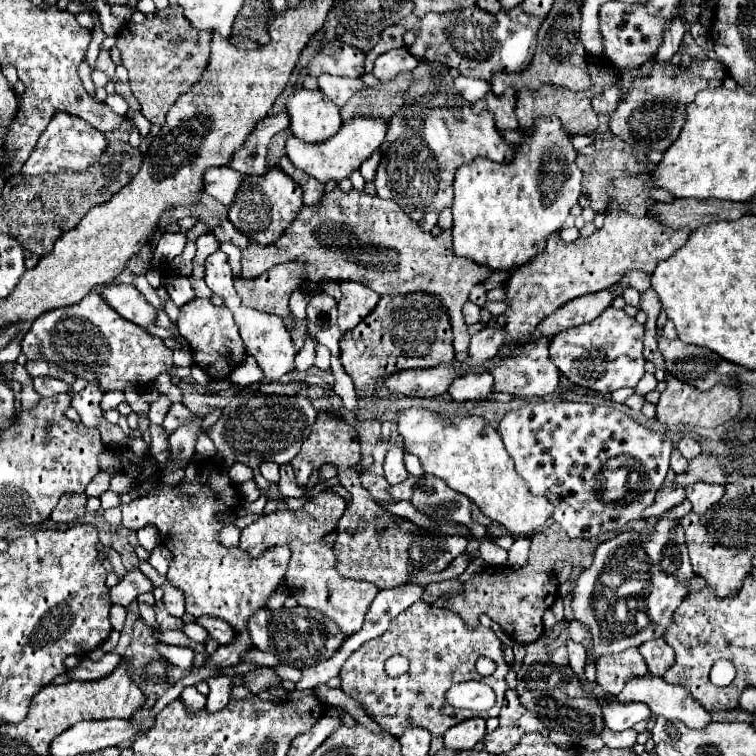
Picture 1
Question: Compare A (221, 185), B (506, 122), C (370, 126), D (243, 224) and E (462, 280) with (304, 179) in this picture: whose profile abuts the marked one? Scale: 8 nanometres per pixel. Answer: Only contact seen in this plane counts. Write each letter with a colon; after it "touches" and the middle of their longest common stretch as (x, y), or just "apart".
A: apart
B: apart
C: touches (303, 171)
D: touches (292, 181)
E: touches (315, 203)

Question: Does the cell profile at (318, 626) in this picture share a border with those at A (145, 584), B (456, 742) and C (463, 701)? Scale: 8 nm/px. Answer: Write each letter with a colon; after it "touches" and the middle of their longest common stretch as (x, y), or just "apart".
A: apart
B: apart
C: apart

